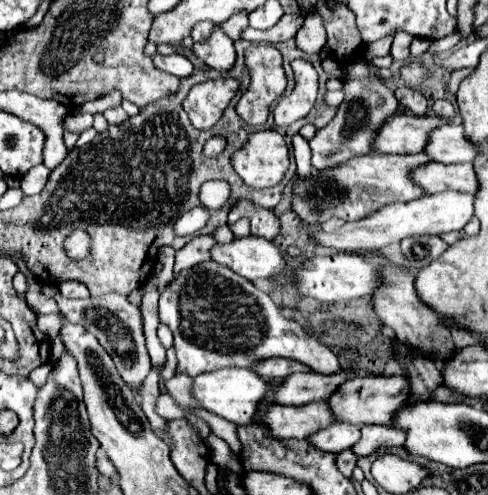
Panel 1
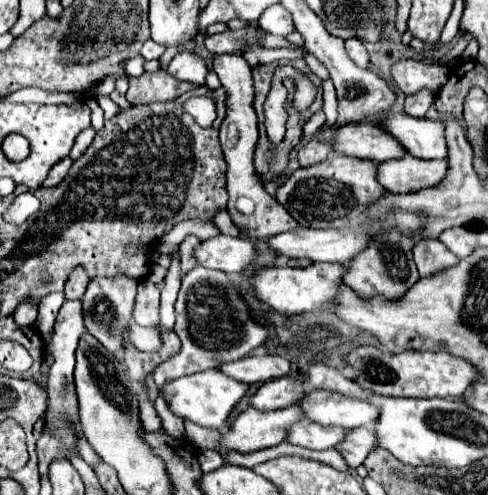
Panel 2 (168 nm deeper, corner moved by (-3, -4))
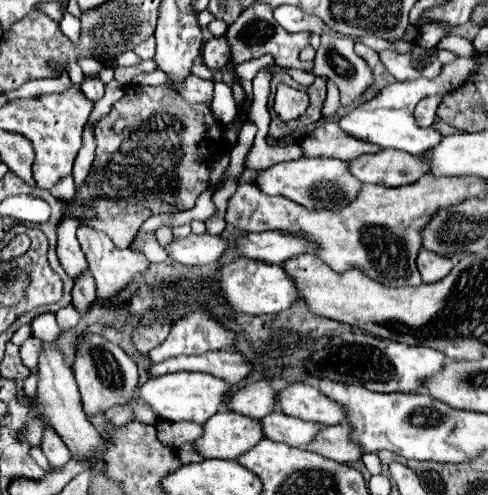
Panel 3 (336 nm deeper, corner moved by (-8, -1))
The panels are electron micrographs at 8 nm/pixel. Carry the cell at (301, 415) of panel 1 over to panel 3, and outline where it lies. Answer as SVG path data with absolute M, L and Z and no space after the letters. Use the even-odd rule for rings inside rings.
M218 411L204 425L204 435L194 441L194 447L206 459L238 459L248 449L264 439L260 421L232 411Z

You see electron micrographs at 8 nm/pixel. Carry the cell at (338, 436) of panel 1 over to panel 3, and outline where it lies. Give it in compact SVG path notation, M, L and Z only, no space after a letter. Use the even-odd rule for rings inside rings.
M274 411L262 419L262 429L266 439L270 441L282 441L292 447L304 447L316 433L320 433L324 425L312 423L312 421L300 421L294 417L288 417L280 411Z

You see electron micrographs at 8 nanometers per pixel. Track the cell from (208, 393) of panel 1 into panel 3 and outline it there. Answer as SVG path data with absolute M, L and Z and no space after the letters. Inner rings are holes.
M182 371L152 377L138 389L138 397L146 401L160 419L194 421L200 425L204 425L204 421L208 421L222 409L228 395L230 395L228 381L220 381L218 377L212 377L208 373L182 373Z

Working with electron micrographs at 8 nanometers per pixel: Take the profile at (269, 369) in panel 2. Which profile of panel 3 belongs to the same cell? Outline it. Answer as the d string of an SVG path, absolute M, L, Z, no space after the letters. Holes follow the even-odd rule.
M208 351L202 355L188 355L188 357L172 357L162 363L156 363L148 369L150 377L156 375L166 375L166 373L176 373L176 371L202 371L214 377L220 377L232 385L238 385L244 381L250 371L252 363L236 353L236 351Z

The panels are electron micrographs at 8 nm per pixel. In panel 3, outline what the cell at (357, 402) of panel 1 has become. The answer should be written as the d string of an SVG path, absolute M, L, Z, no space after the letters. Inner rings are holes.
M294 383L280 391L278 407L290 415L304 421L318 421L322 425L344 423L344 407L336 405L330 397L324 397L316 387L306 383Z

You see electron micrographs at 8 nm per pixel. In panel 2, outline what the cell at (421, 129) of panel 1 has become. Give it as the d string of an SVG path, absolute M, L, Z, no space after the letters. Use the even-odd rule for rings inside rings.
M373 122L339 126L333 138L333 152L361 160L373 160L373 162L405 156L399 142L387 136Z

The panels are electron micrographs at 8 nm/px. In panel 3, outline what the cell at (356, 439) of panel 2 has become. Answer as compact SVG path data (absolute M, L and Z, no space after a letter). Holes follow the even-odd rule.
M348 423L324 427L318 437L306 445L306 449L348 465L364 455L364 449L360 449L360 445L352 445L352 429L348 429Z

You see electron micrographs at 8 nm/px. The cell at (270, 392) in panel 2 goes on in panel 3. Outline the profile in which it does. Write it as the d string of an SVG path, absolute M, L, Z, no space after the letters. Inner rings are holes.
M262 379L232 393L228 403L224 403L224 409L260 419L276 411L276 393L278 391L272 387L272 381Z

